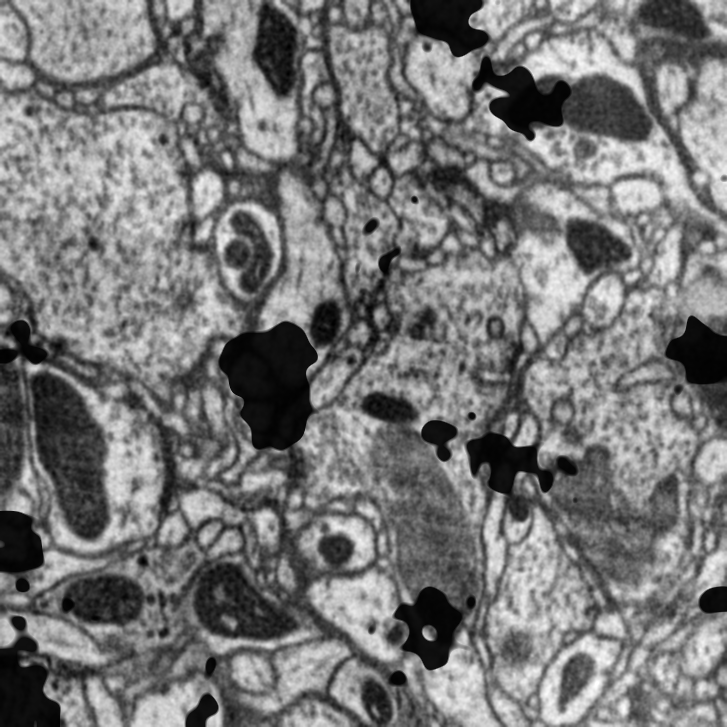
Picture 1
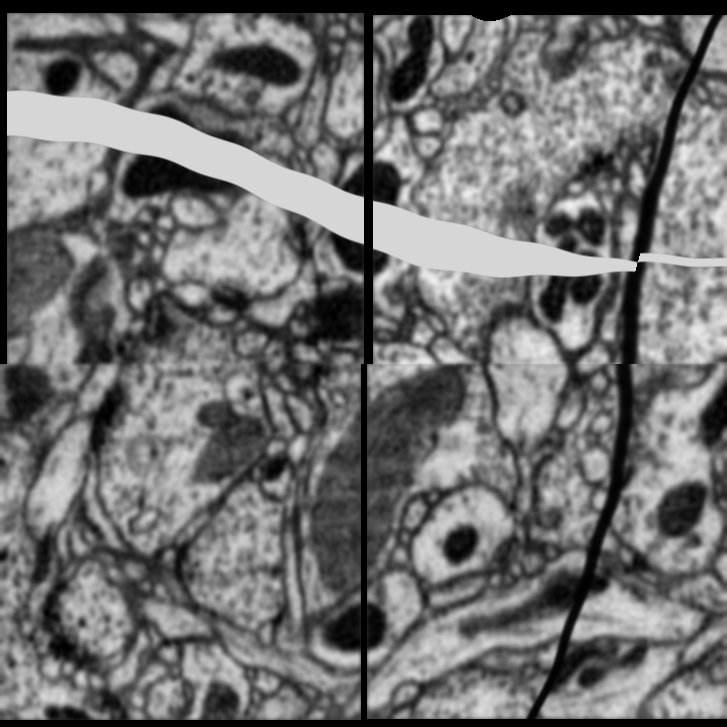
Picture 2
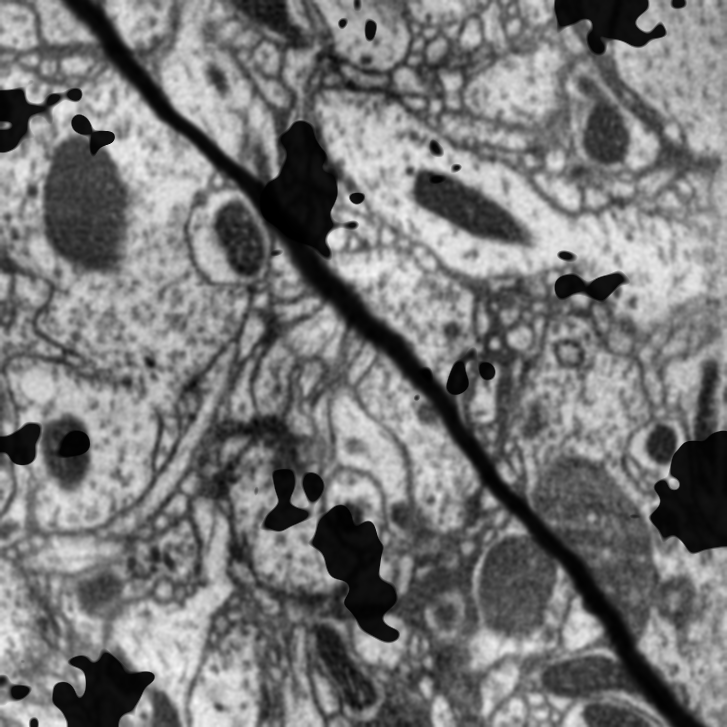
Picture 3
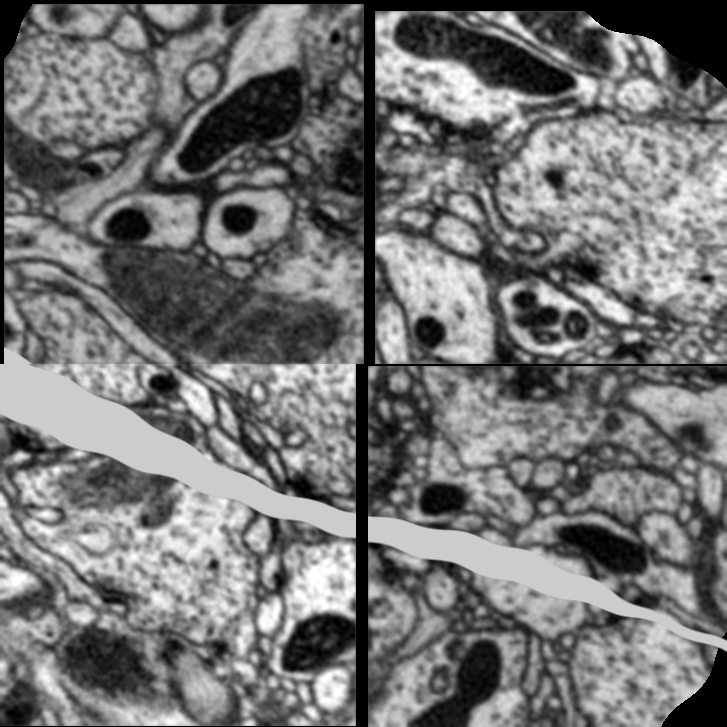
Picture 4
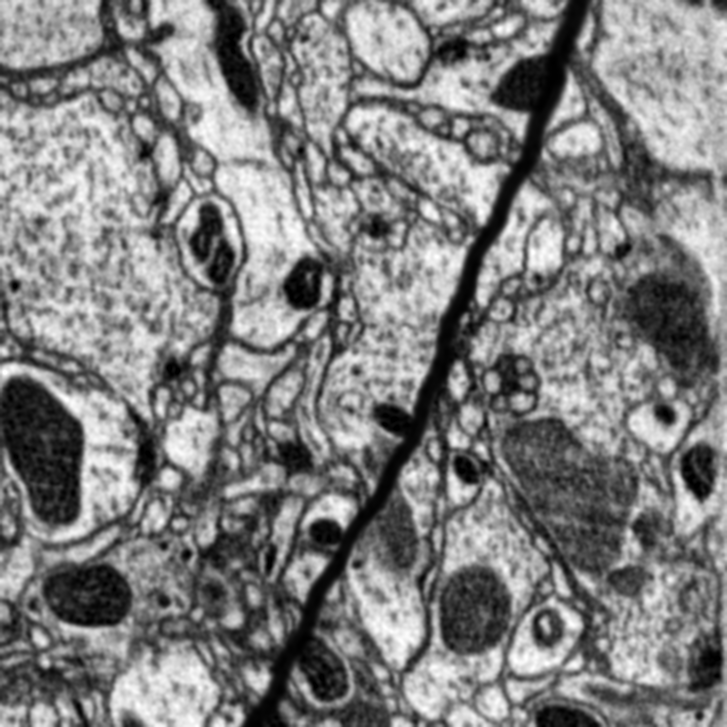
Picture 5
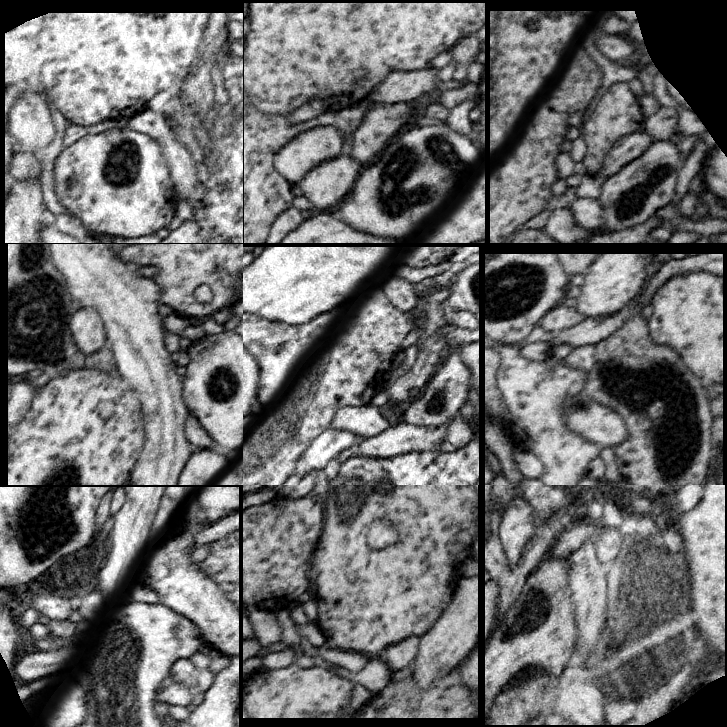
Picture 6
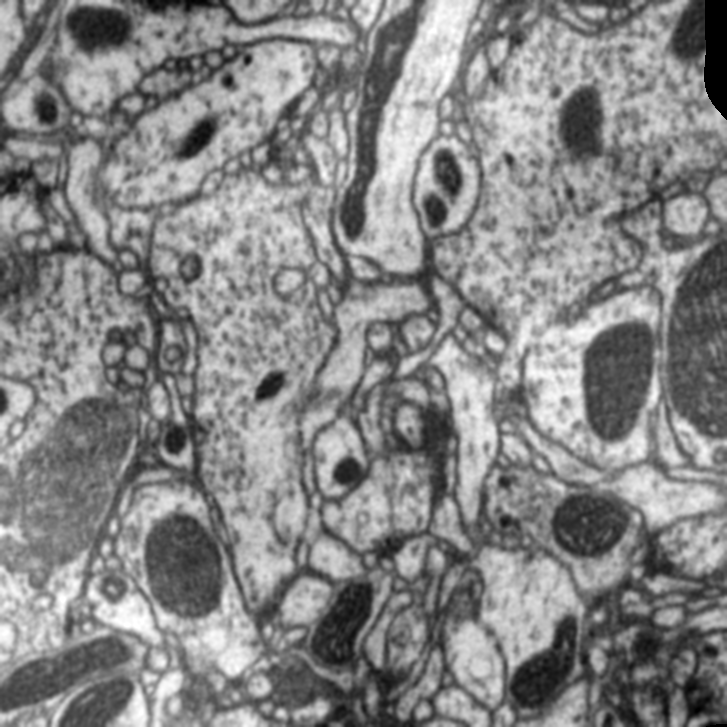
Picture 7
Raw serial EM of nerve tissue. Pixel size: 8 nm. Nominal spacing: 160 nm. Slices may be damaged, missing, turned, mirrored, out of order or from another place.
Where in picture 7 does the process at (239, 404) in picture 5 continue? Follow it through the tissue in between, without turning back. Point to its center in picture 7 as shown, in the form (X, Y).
(416, 331)

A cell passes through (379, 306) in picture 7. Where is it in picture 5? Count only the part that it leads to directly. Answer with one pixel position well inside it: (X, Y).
(257, 370)

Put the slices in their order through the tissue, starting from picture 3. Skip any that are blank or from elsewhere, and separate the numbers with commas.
3, 7, 5, 1, 4, 2, 6

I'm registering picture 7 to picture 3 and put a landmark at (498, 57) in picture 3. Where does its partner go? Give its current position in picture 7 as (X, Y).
(133, 10)

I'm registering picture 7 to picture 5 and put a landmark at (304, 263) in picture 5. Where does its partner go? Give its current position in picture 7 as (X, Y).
(361, 203)

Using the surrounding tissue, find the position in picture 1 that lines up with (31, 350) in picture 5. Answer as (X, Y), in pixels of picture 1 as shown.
(73, 357)

